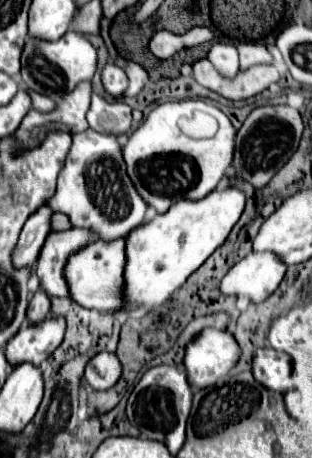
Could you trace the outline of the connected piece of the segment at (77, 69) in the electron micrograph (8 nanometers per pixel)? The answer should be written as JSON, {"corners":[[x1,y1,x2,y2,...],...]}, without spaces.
{"corners":[[68,31,58,41,28,37,24,45,24,53,22,53,20,77,26,89,32,89,34,93,44,93,46,97,52,97,52,101,58,101,64,95,72,93,80,81,92,79,96,73,96,63,98,63,96,49,82,33]]}

